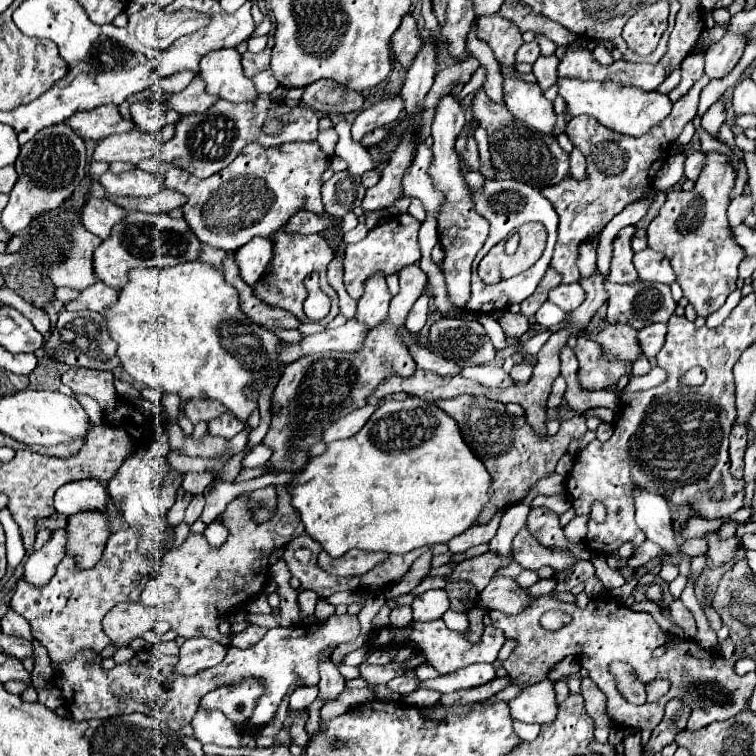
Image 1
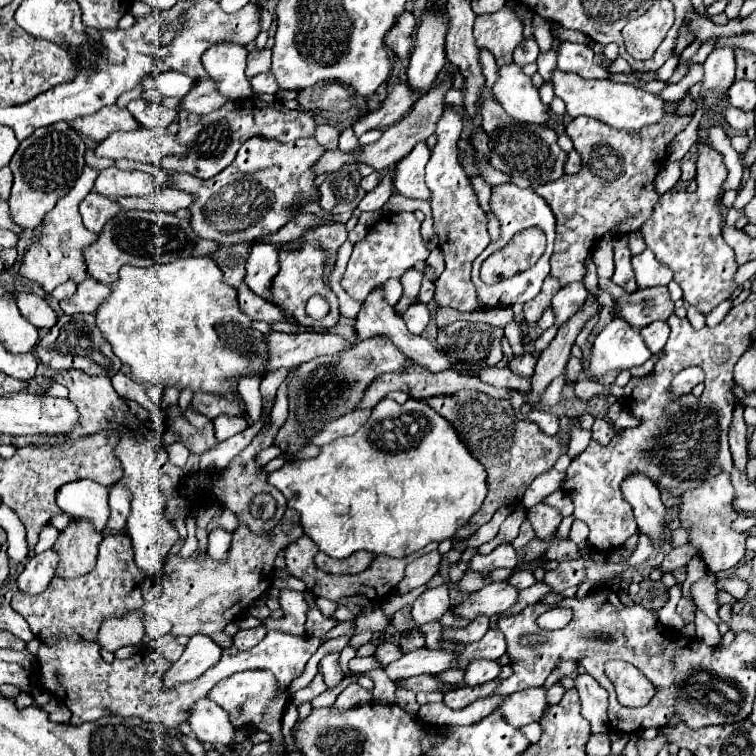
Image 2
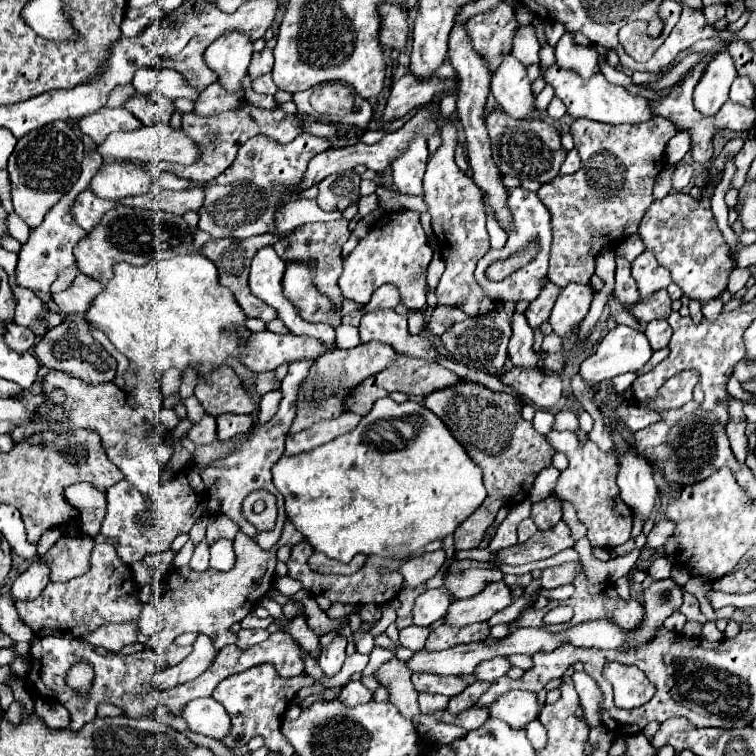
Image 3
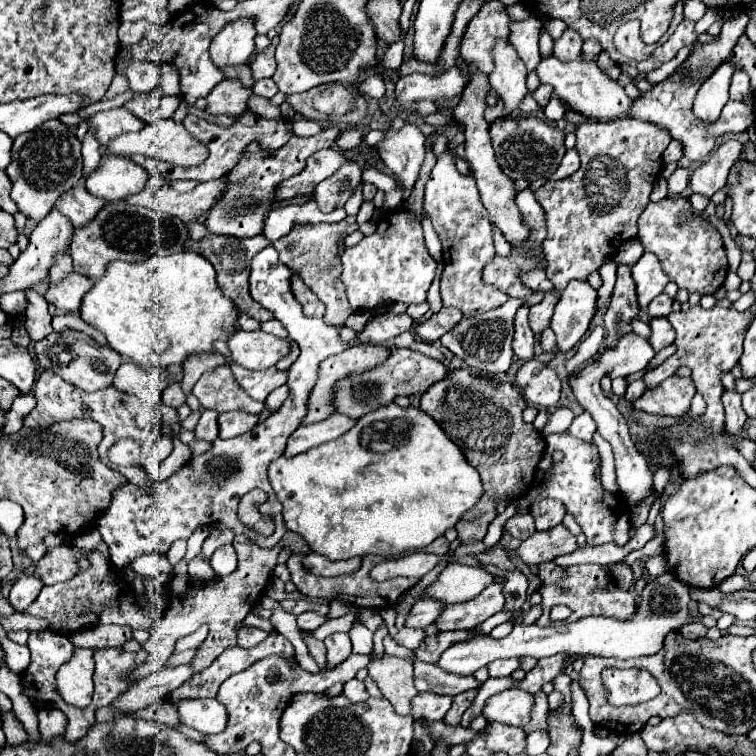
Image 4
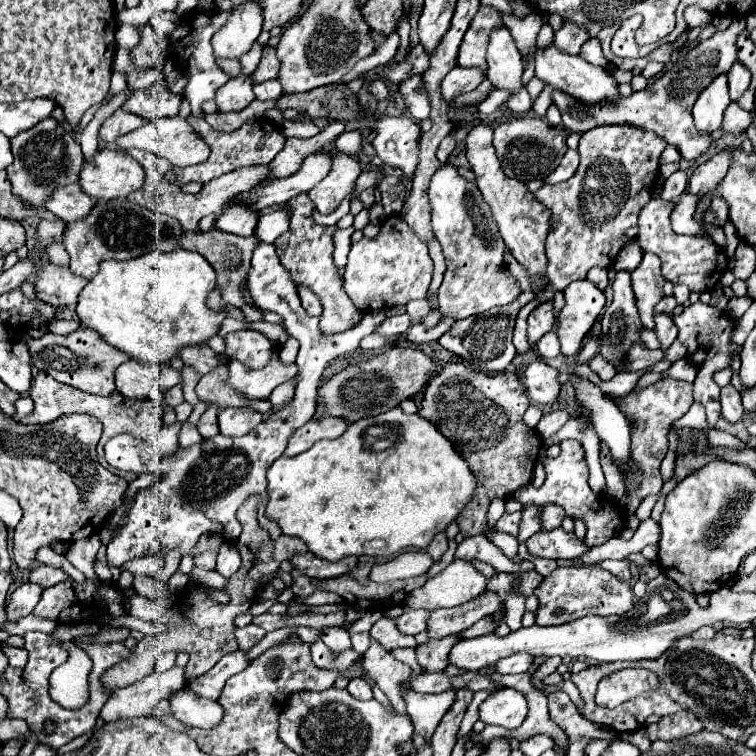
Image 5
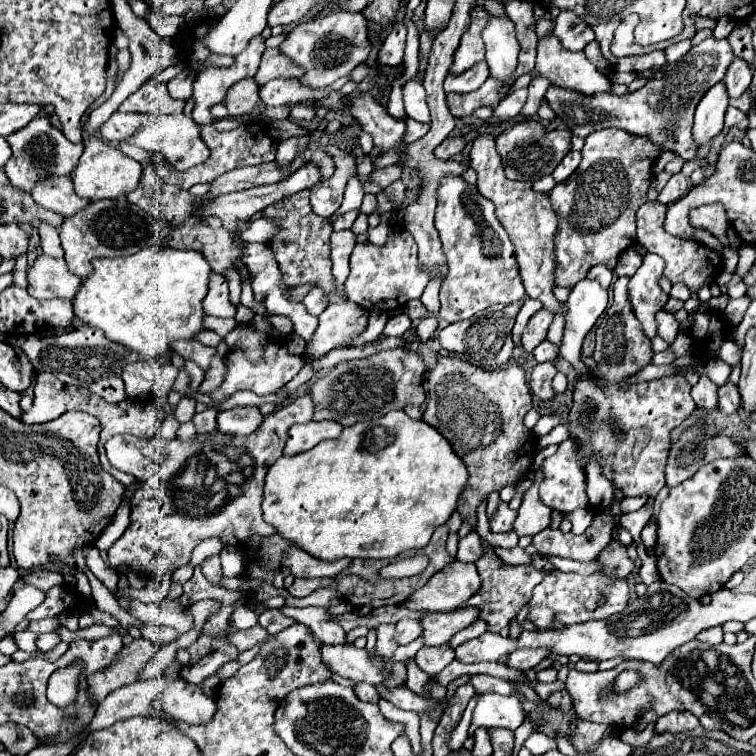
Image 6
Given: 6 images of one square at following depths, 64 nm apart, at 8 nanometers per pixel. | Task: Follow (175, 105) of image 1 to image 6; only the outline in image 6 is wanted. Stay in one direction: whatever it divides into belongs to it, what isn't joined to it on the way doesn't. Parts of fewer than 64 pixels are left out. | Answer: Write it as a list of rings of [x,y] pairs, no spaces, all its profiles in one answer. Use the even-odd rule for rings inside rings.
[[[240,80],[238,84],[234,84],[228,90],[228,98],[226,98],[226,108],[230,110],[232,116],[242,116],[242,114],[250,114],[252,110],[256,110],[258,106],[262,106],[260,94],[258,94],[260,86],[252,80]]]

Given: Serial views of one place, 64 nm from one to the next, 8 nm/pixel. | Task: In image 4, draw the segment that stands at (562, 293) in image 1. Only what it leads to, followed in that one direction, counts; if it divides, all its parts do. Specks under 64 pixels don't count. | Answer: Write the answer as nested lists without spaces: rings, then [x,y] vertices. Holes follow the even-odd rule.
[[[572,280],[560,296],[552,318],[552,330],[562,352],[570,352],[588,332],[590,320],[598,308],[598,292],[580,280]]]

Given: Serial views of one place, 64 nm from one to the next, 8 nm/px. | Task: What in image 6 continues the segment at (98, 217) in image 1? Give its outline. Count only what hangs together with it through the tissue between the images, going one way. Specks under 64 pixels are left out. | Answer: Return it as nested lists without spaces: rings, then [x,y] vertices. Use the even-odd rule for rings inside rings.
[[[48,176],[44,180],[38,180],[36,188],[32,188],[32,198],[36,204],[62,214],[64,218],[74,216],[90,202],[76,196],[68,176]]]

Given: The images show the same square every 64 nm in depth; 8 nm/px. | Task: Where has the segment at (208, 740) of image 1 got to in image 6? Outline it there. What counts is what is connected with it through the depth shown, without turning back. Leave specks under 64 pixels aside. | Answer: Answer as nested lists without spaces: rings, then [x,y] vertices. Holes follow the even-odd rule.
[[[182,678],[166,684],[160,700],[164,714],[174,720],[184,720],[188,724],[206,724],[216,714],[214,698],[204,696],[200,686],[188,684]]]

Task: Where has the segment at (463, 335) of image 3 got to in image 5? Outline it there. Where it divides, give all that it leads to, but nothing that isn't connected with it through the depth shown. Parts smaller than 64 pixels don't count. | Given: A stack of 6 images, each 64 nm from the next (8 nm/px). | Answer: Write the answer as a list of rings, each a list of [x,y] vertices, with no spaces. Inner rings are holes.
[[[530,286],[524,288],[524,292],[510,304],[506,306],[494,306],[488,312],[484,312],[482,316],[472,316],[472,318],[464,318],[464,320],[456,320],[448,332],[444,332],[440,336],[440,344],[442,348],[454,352],[456,356],[468,360],[474,368],[482,370],[482,372],[504,372],[506,366],[510,364],[510,360],[516,356],[516,348],[512,344],[512,332],[514,332],[514,320],[518,316],[518,310],[530,302],[534,298]]]

